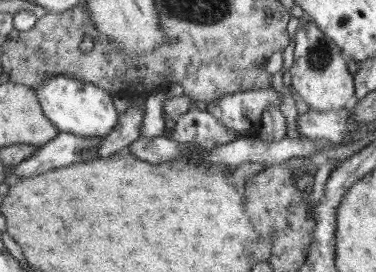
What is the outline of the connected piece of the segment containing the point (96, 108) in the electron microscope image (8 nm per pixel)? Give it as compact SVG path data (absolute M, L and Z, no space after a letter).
M60 76L51 78L34 89L38 93L43 112L61 132L82 137L101 137L104 140L119 125L119 113L113 103L113 95L94 83Z

